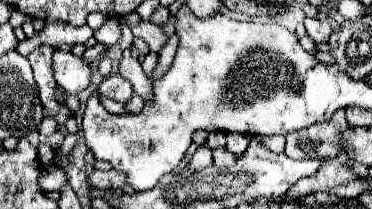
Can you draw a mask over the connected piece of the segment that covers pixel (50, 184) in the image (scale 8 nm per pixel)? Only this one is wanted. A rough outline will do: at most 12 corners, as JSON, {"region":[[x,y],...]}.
{"region":[[45,167],[37,183],[39,189],[57,191],[65,171]]}

